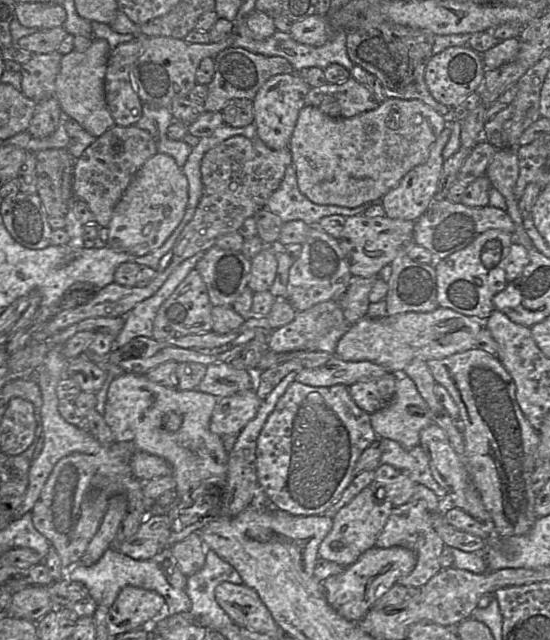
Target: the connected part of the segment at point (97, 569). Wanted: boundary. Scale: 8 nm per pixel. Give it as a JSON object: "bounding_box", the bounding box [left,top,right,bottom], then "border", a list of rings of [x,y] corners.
{"bounding_box":[65,548,192,615],"border":[[[114,548],[107,549],[102,557],[91,566],[84,566],[81,563],[77,563],[66,572],[65,578],[70,581],[83,583],[89,591],[89,596],[98,605],[105,605],[108,608],[112,606],[119,592],[126,586],[135,586],[151,590],[163,596],[166,602],[164,615],[190,612],[192,607],[192,602],[186,591],[174,588],[168,582],[158,559],[137,560],[120,553]]]}

